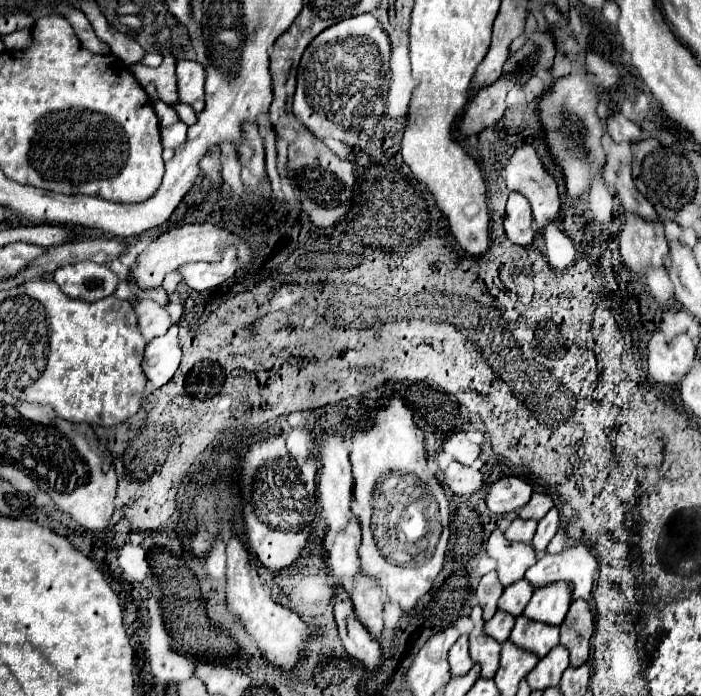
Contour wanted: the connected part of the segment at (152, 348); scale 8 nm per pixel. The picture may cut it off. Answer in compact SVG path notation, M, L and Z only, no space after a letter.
M177 325L165 335L155 337L145 349L143 371L147 375L147 393L165 385L181 363L181 347L177 339Z

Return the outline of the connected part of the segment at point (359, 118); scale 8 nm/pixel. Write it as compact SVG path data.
M365 13L365 15L359 15L359 17L351 17L351 19L345 19L337 25L331 25L329 29L321 31L311 43L309 47L305 49L303 57L301 57L301 65L299 65L299 71L297 71L297 91L295 91L295 101L293 101L293 115L315 135L315 137L321 137L323 133L355 133L355 137L359 137L359 133L367 133L367 137L379 137L381 131L383 131L383 119L385 119L385 109L387 109L387 103L383 107L379 107L379 103L383 101L377 101L377 99L387 99L389 95L389 59L391 59L391 53L393 53L393 45L391 45L391 39L389 35L385 33L385 29L381 27L379 19L371 13Z

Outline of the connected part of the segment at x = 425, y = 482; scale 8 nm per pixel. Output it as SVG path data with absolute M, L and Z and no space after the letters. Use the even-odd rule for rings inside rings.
M399 399L387 401L385 407L375 413L375 417L371 419L371 425L359 423L355 427L353 447L351 447L351 465L353 465L353 475L355 475L351 511L357 517L361 529L357 527L355 517L351 517L347 529L339 533L333 545L329 547L331 577L337 587L351 589L355 575L363 569L367 577L383 585L387 599L391 603L397 603L401 611L415 609L417 601L429 591L429 587L433 585L433 579L439 575L443 567L451 531L449 531L449 503L447 503L445 491L441 483L437 481L437 477L429 471L425 455L427 455L427 449L425 449L423 431L415 425L411 411ZM405 509L417 509L417 511L405 517ZM403 519L423 519L423 523L415 529L415 533L411 533L409 529L405 531L401 525L395 523Z

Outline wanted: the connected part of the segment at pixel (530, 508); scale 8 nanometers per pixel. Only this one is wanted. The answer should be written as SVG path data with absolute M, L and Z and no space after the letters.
M533 493L531 501L519 511L519 517L523 519L541 519L549 509L553 507L553 499L545 493Z

